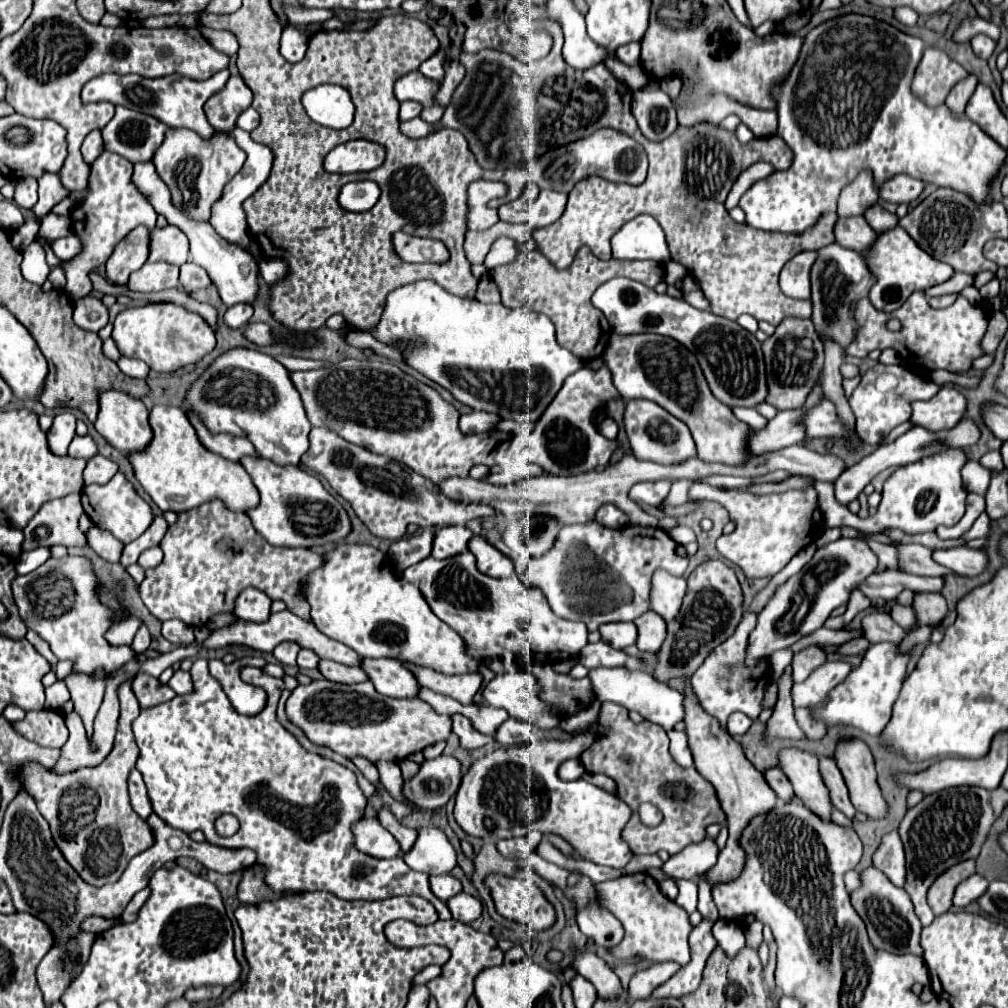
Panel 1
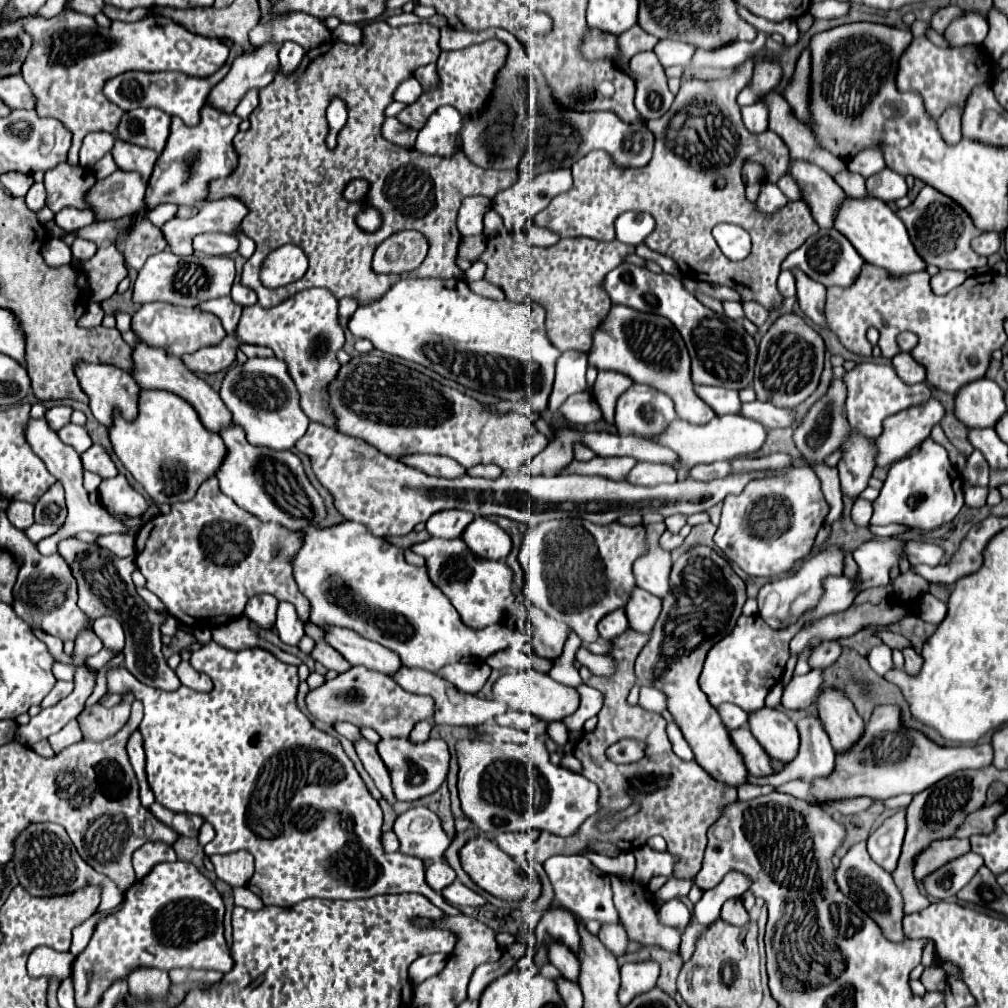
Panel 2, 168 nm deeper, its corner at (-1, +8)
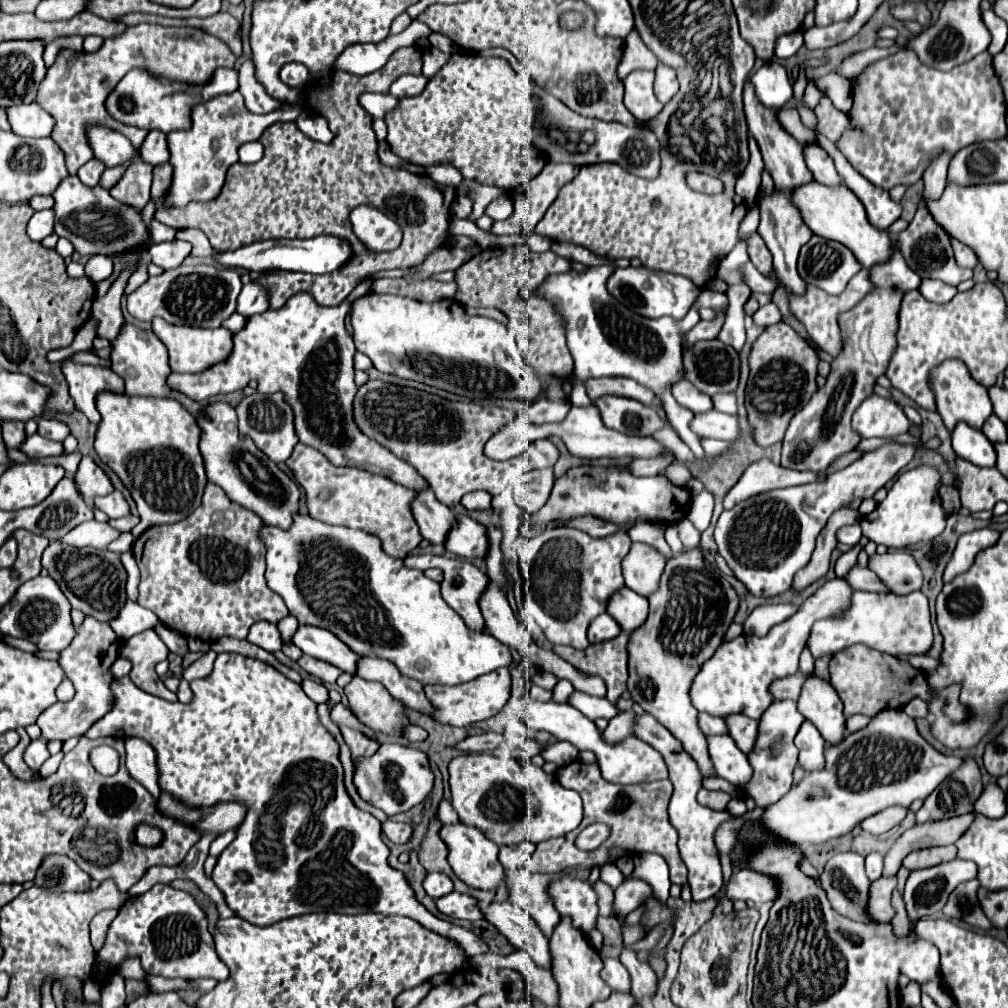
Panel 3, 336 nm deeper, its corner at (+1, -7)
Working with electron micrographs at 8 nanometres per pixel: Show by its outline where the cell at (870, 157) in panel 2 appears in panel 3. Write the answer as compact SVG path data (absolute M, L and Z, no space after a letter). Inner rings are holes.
M897 38L899 52L881 58L869 64L853 84L853 108L849 112L849 128L835 142L847 162L859 170L871 184L889 190L897 184L911 186L923 178L927 164L939 156L939 152L955 154L961 148L983 142L983 140L999 140L1007 136L1007 102L1003 100L1003 86L999 84L999 76L993 68L993 56L989 52L981 52L973 60L949 70L941 72L935 68L927 68L921 64L917 54L907 46L907 38Z

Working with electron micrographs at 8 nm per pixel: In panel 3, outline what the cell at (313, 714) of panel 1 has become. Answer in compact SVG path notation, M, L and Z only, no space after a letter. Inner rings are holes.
M353 676L353 680L345 686L345 694L351 710L365 726L385 734L403 734L407 724L403 704L395 700L381 684Z

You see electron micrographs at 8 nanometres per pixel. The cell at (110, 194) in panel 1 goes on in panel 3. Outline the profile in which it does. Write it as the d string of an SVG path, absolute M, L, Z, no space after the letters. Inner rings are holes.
M153 222L153 226L151 226L151 236L153 236L153 240L155 242L167 242L167 240L175 240L175 228L171 228L171 226L165 226L165 224L161 224L161 222Z

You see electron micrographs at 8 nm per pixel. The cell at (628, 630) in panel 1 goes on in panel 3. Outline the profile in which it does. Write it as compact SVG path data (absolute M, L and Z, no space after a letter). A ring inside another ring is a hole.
M603 614L603 616L597 616L591 622L591 628L587 630L587 636L589 636L591 644L597 644L597 642L603 642L603 640L615 638L619 632L621 632L619 624L609 614Z

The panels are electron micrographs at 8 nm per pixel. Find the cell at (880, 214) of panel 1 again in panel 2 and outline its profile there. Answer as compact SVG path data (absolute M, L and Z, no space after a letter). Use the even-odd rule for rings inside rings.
M845 169L843 173L839 173L839 175L835 177L835 181L837 181L839 187L841 187L849 197L853 197L853 199L863 199L863 197L869 195L869 193L867 193L867 187L865 187L865 179L863 179L861 175L857 175L857 173L849 173L849 171Z

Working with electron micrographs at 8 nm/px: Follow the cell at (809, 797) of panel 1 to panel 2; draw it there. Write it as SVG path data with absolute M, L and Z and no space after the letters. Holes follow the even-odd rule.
M763 707L755 713L749 713L747 723L753 737L761 743L771 759L787 765L789 761L793 761L793 757L797 757L797 749L801 743L797 725L783 711Z

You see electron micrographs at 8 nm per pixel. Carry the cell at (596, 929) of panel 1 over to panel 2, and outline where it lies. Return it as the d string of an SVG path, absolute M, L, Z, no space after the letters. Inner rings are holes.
M613 923L613 925L601 925L601 931L599 931L599 939L601 943L613 951L613 955L623 955L625 953L625 947L627 947L627 933L625 929L619 925L619 923Z

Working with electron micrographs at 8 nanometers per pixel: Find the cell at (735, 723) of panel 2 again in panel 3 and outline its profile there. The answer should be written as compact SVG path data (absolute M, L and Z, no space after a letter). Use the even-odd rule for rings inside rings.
M699 714L697 716L697 724L701 728L701 732L705 736L715 736L715 734L727 734L727 726L725 726L725 720L723 718L717 718L717 716L711 716L711 714Z

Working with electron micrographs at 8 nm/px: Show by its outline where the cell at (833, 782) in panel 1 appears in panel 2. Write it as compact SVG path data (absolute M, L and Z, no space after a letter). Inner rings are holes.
M803 719L797 723L799 735L801 735L801 747L799 755L793 763L789 763L783 771L777 775L765 777L765 779L755 779L749 777L749 783L759 783L759 785L783 785L793 779L803 779L807 783L813 783L819 777L829 777L833 773L835 765L835 751L831 747L831 741L821 725L819 719Z

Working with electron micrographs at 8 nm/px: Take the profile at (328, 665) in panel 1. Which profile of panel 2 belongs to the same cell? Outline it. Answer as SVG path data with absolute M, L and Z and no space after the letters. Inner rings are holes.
M317 643L315 649L311 651L311 657L319 661L325 669L333 669L337 673L345 673L347 669L351 669L351 663L341 653L337 653L333 647L325 643Z

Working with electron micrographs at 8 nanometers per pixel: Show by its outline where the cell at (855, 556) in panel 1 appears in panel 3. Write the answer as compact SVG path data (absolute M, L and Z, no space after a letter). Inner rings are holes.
M763 604L757 606L749 618L743 622L743 634L747 636L765 636L771 626L787 620L793 612L797 612L797 606L793 604Z

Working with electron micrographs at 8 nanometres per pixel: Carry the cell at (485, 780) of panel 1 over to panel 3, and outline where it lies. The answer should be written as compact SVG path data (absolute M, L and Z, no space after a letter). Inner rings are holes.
M491 752L461 754L449 762L449 786L459 820L483 830L499 846L523 840L539 844L575 830L583 820L581 796L563 788L553 774L545 774L531 762L505 760Z

